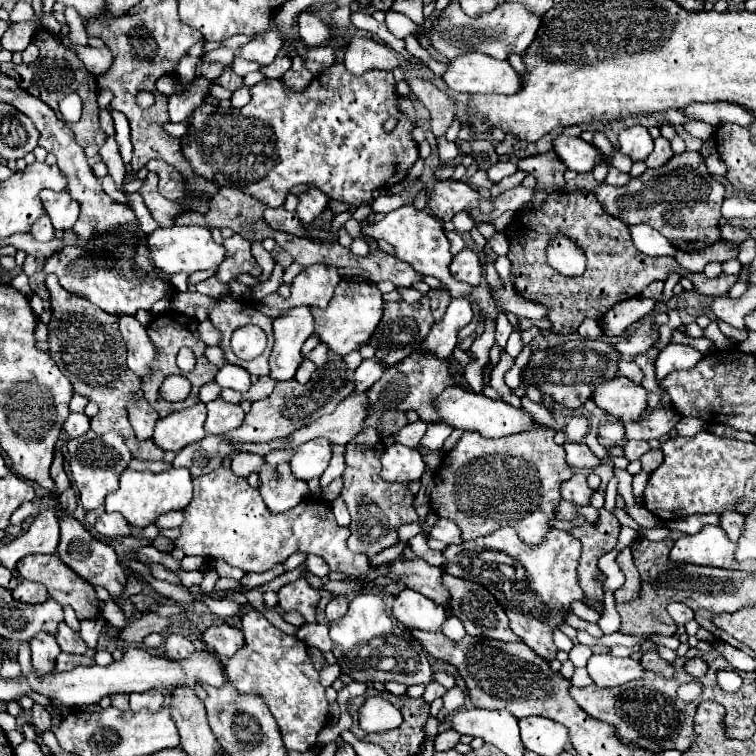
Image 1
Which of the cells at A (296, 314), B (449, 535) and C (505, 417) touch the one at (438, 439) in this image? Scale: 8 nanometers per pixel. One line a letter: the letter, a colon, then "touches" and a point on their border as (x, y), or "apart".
A: apart
B: apart
C: touches (447, 423)

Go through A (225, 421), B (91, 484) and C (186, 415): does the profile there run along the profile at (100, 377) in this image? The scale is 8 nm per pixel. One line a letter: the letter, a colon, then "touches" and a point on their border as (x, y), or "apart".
A: apart
B: touches (119, 433)
C: touches (157, 445)

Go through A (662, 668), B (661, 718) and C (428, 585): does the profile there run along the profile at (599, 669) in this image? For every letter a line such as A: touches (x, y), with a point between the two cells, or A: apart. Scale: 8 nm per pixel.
A: touches (642, 666)
B: touches (617, 686)
C: apart

